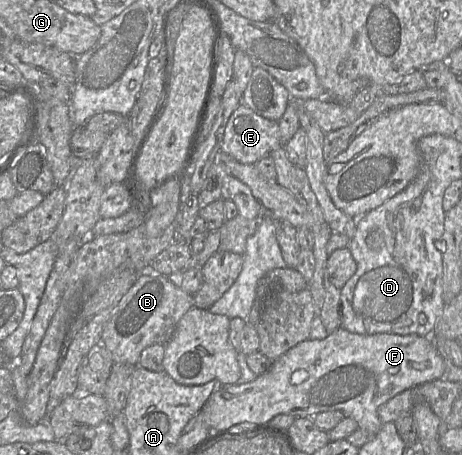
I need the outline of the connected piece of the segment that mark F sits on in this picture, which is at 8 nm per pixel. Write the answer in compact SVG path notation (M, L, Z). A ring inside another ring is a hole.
M340 327L325 339L307 339L298 343L251 382L240 385L217 383L201 412L210 429L216 432L244 422L267 425L279 414L313 418L321 412L339 410L345 417L353 418L360 429L375 436L383 425L378 415L382 404L409 388L443 378L445 371L446 361L430 337L390 333L360 335Z

